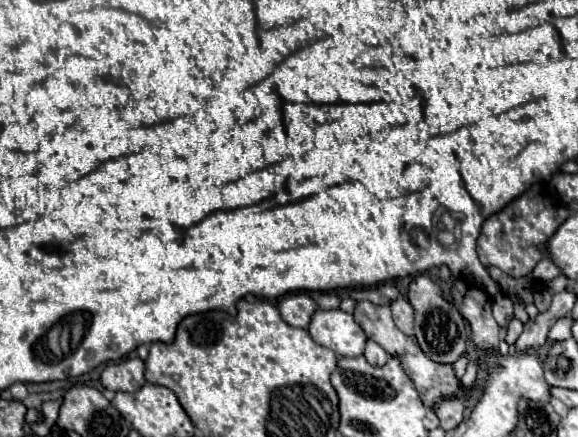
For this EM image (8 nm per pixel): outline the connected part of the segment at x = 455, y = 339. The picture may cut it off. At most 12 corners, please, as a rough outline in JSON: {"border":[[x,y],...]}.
{"border":[[424,274],[412,278],[416,340],[438,364],[466,352],[456,306]]}

